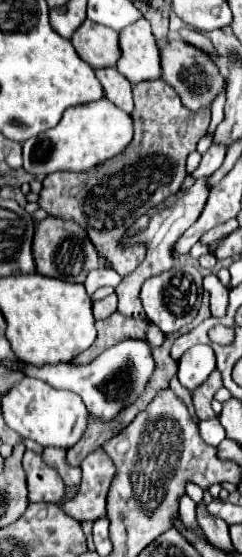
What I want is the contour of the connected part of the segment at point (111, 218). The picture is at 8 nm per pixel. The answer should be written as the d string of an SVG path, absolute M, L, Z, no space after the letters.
M143 81L133 89L135 135L123 155L85 173L51 173L43 179L39 207L51 217L77 221L93 241L99 257L119 275L129 275L145 257L145 245L123 243L125 233L149 209L175 195L187 177L185 161L197 141L207 133L211 113L193 113L181 105L179 95L165 81Z

